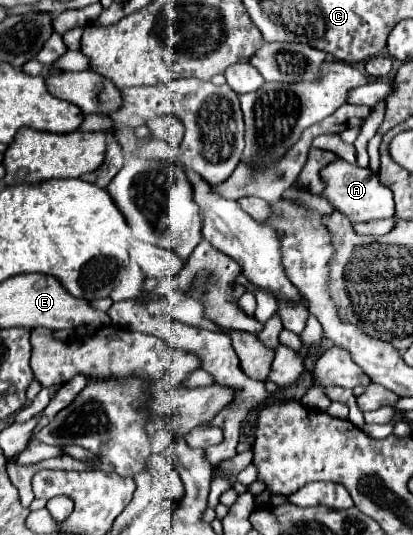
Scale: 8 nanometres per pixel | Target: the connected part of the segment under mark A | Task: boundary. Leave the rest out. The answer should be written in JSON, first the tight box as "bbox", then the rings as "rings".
{"bbox":[325,159,395,223],"rings":[[[345,159],[335,161],[333,165],[329,165],[329,169],[325,169],[325,199],[339,209],[341,213],[345,213],[353,223],[361,223],[361,221],[375,221],[375,219],[387,219],[387,217],[395,217],[395,205],[393,205],[393,193],[391,189],[387,189],[377,175],[371,169],[361,169],[357,165],[347,163]]]}

